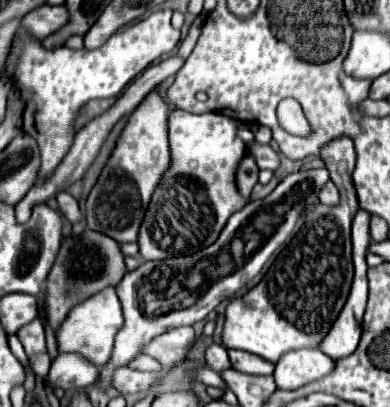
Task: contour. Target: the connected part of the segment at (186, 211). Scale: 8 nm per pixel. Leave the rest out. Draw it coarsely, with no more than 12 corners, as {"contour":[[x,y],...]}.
{"contour":[[172,110],[144,262],[216,242],[246,204],[238,122]]}

